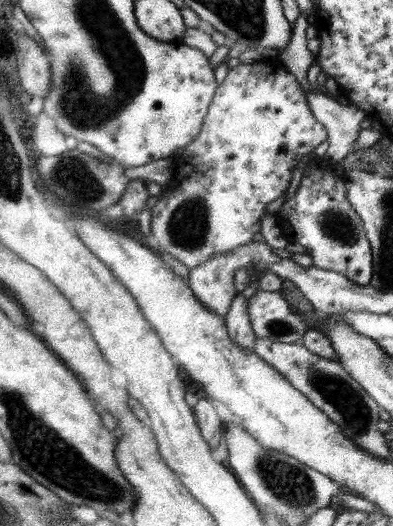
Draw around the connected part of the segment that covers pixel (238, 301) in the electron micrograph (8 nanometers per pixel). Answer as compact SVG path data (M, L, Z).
M238 294L233 298L225 317L229 337L244 350L255 350L255 334L247 311L247 299Z

